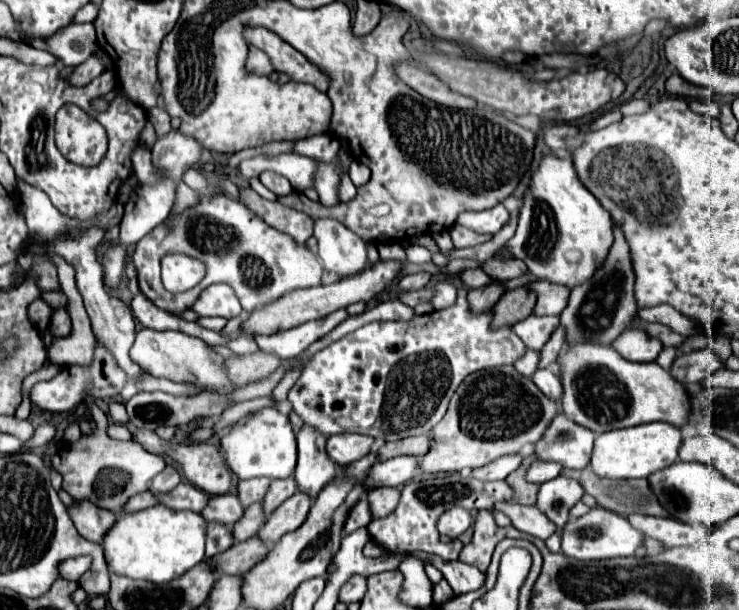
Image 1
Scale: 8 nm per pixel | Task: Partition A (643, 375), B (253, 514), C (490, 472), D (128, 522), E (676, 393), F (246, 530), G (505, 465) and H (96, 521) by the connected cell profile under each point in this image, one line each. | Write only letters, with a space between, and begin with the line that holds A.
A E
B F
C G
D
H

